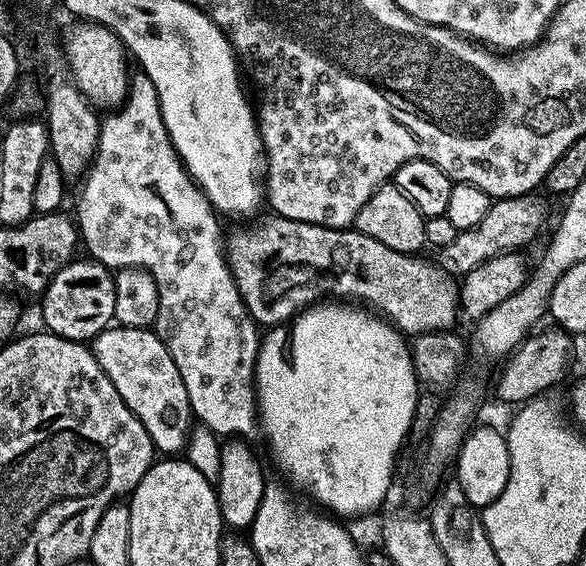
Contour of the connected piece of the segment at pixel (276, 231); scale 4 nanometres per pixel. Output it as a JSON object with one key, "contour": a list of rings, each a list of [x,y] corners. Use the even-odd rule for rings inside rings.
{"contour":[[[275,213],[269,214],[269,219],[264,219],[261,223],[256,223],[253,227],[240,227],[237,229],[236,232],[233,233],[232,236],[227,236],[226,239],[226,254],[228,256],[228,268],[232,271],[232,276],[234,277],[234,281],[238,285],[238,293],[240,294],[240,299],[246,305],[246,309],[248,310],[248,316],[257,323],[261,328],[264,329],[276,329],[279,328],[281,325],[287,324],[289,321],[296,318],[297,314],[301,311],[307,311],[309,307],[327,300],[331,297],[333,300],[336,301],[355,301],[357,304],[360,305],[367,305],[375,314],[383,317],[387,322],[391,323],[393,327],[396,328],[397,331],[403,333],[405,336],[408,337],[415,337],[417,335],[425,335],[426,333],[430,333],[431,331],[447,331],[449,329],[455,328],[456,326],[456,319],[459,318],[459,284],[457,280],[453,278],[453,276],[447,273],[441,273],[439,270],[438,272],[435,271],[434,268],[431,267],[430,264],[427,263],[426,260],[420,259],[424,257],[417,257],[416,255],[407,255],[406,253],[398,253],[394,249],[390,249],[390,245],[382,245],[382,241],[374,241],[374,237],[366,237],[366,233],[362,233],[361,231],[355,229],[345,229],[343,227],[323,227],[322,225],[314,225],[313,223],[307,223],[306,221],[294,221],[293,219],[287,219],[286,217],[282,217],[281,215],[277,215]]]}

